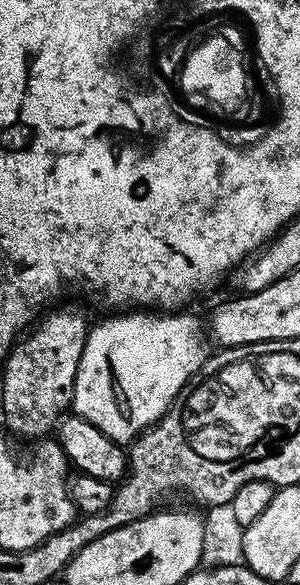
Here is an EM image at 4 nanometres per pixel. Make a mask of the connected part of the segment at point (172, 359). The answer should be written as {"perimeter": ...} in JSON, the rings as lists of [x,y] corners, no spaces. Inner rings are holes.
{"perimeter":[[[133,310],[128,314],[113,314],[102,324],[94,323],[85,340],[85,349],[75,378],[72,411],[95,425],[108,440],[125,446],[137,439],[147,428],[153,427],[183,386],[197,372],[207,358],[205,344],[201,341],[203,328],[193,316],[181,314],[158,314],[153,310]]]}

